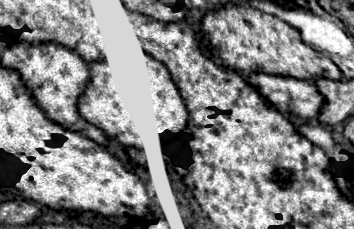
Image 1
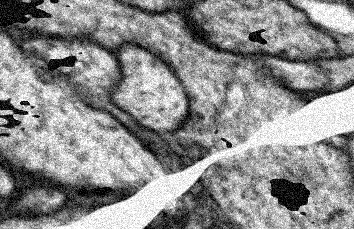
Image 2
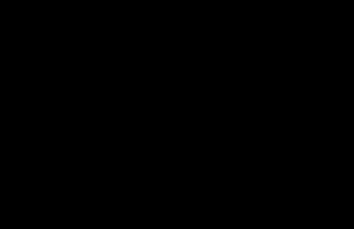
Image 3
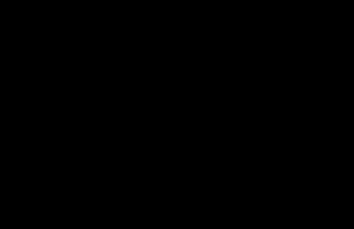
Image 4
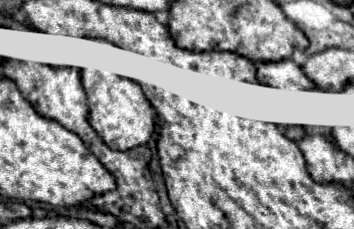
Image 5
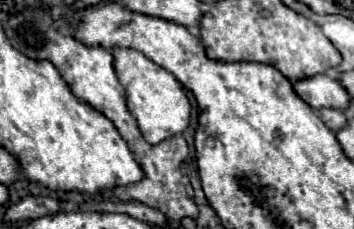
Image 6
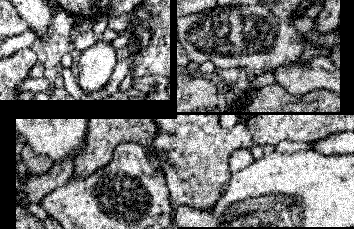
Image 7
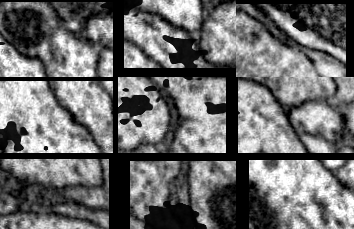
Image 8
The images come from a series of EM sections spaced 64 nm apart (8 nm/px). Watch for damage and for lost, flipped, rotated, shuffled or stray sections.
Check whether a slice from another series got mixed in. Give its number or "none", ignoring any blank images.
7

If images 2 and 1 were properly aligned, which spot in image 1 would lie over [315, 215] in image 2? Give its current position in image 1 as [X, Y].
[300, 216]

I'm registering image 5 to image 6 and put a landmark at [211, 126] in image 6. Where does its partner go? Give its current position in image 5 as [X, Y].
[177, 138]

